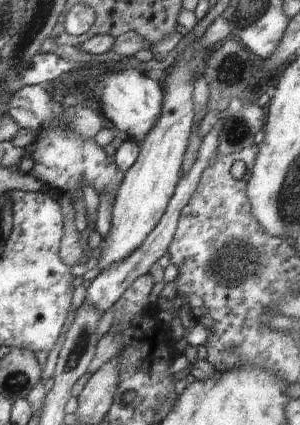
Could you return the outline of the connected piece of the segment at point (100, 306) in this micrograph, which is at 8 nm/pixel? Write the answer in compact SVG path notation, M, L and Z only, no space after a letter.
M217 120L217 124L213 126L213 130L211 130L207 136L203 136L201 146L197 148L197 158L195 158L191 170L187 172L185 178L181 178L181 180L177 182L175 192L173 192L173 196L171 196L171 200L169 200L169 204L167 204L167 208L165 208L165 214L159 218L159 222L157 222L155 228L147 234L147 238L141 242L141 246L135 248L135 250L133 250L127 258L123 258L121 262L115 262L115 264L111 264L109 268L101 270L101 272L91 280L91 286L89 286L87 292L85 292L85 302L91 304L99 314L105 314L105 310L109 310L109 308L127 292L127 288L131 288L131 284L133 284L135 280L139 280L141 276L145 276L147 270L151 268L151 264L157 262L157 260L167 252L167 246L171 244L173 234L175 234L175 230L177 230L179 212L181 212L183 206L187 206L191 194L195 192L195 188L197 188L197 184L199 184L199 178L201 178L203 170L207 168L207 160L211 158L213 152L217 152L217 140L219 140L219 132L221 132L221 124L223 124L223 120Z

